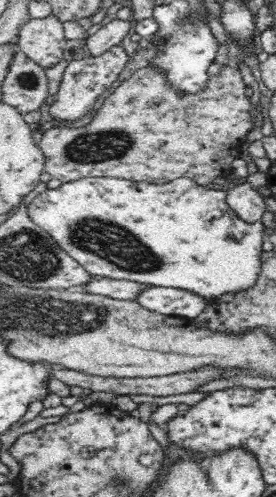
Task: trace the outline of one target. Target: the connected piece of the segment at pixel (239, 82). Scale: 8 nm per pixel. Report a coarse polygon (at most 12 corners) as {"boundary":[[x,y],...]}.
{"boundary":[[151,64],[38,144],[69,183],[231,176],[253,127],[235,67],[194,94]]}

